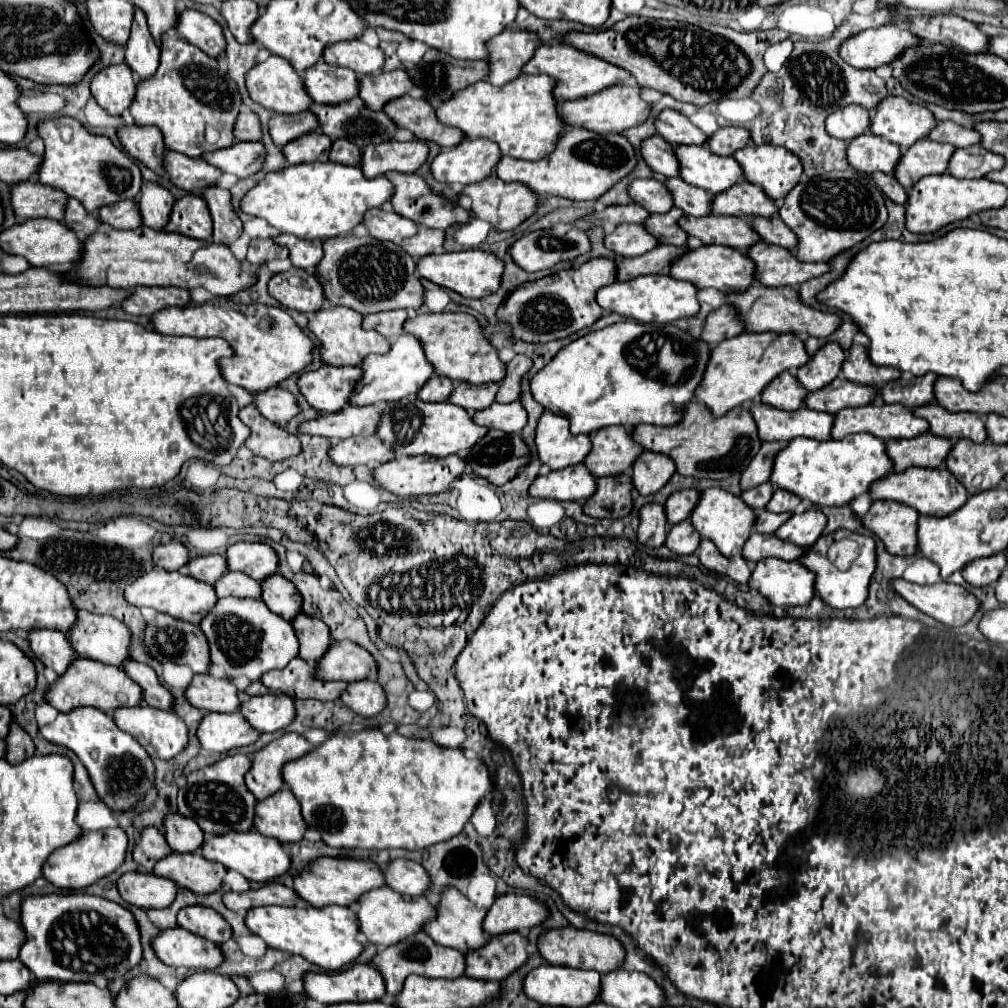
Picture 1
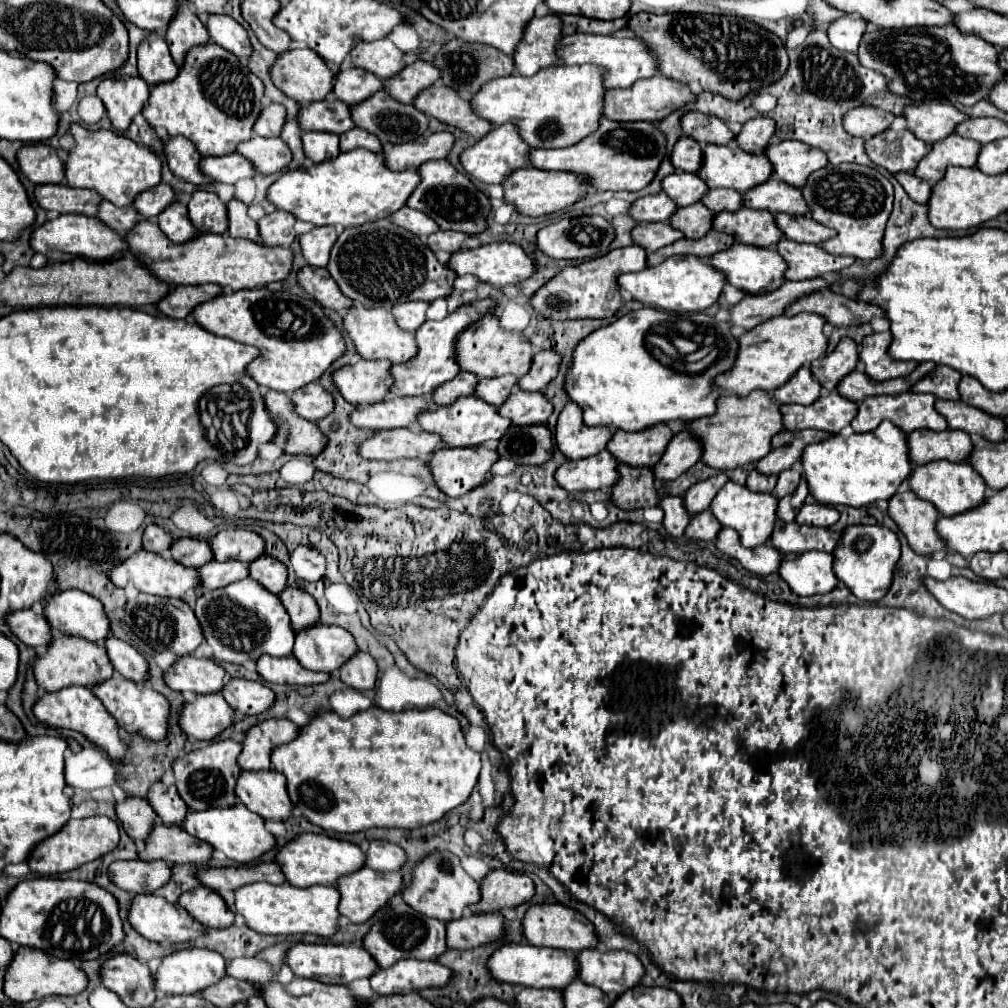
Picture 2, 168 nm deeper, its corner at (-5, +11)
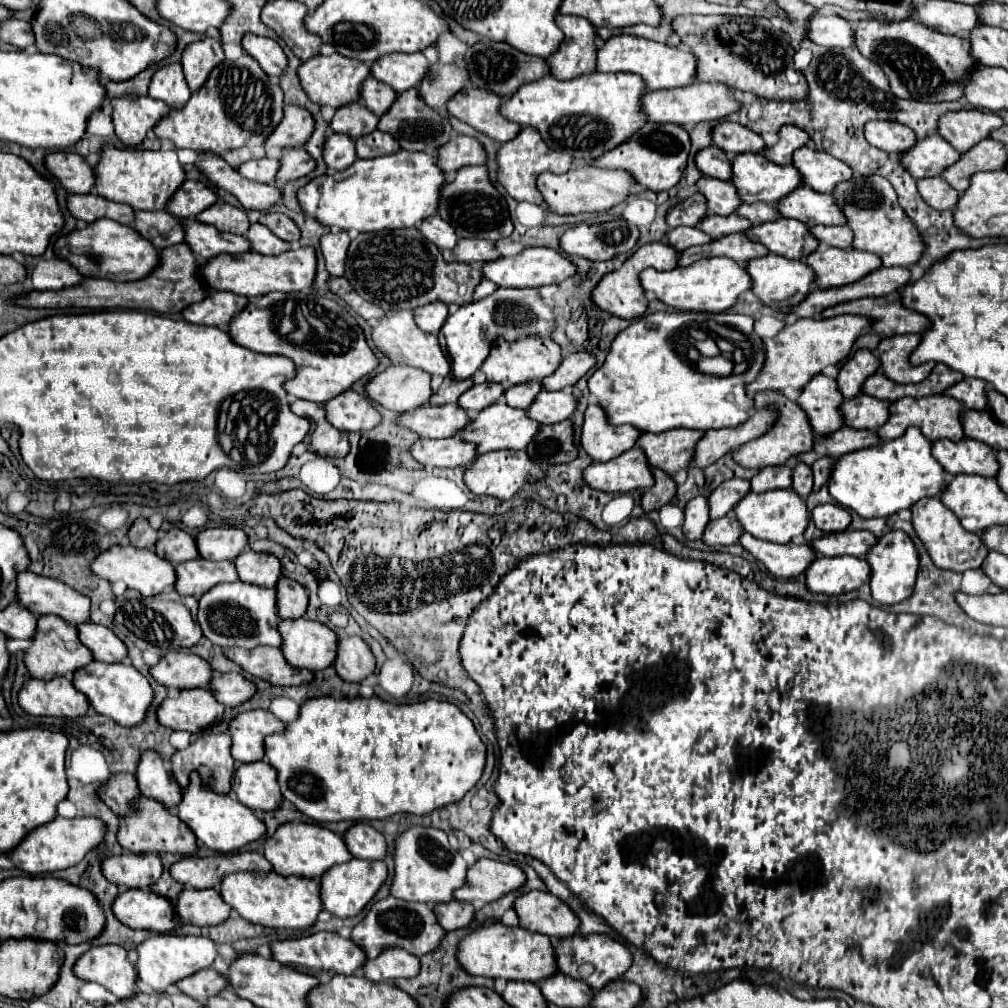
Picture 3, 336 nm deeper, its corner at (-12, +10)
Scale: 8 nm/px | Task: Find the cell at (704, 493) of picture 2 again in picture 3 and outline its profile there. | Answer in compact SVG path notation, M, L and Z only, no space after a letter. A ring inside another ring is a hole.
M728 479L724 481L720 487L716 487L712 491L712 495L708 497L708 505L710 505L710 519L720 519L724 515L728 515L736 501L740 501L744 495L750 493L750 481L746 479Z

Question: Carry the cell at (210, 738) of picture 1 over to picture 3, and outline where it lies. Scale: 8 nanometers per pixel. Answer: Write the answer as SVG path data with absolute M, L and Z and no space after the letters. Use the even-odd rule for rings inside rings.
M192 687L166 697L156 715L164 727L198 733L222 719L224 705L214 699L210 689Z

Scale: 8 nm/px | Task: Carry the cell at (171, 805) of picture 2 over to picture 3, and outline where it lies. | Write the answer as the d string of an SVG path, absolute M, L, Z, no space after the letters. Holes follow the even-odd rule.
M150 749L140 755L136 765L136 783L144 797L152 797L164 803L168 809L174 809L182 799L182 789L172 777L168 763Z

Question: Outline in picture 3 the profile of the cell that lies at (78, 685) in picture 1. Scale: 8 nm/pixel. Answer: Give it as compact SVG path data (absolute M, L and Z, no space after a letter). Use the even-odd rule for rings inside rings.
M40 615L36 633L30 641L32 645L24 651L24 665L30 671L30 675L36 679L54 679L54 677L72 675L76 669L92 661L92 653L80 643L76 627L70 623L64 623L56 615Z

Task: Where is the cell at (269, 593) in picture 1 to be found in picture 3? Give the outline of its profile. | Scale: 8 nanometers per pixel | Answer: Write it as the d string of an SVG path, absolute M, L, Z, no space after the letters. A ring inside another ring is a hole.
M242 551L234 559L234 565L240 581L260 585L260 587L274 587L278 577L282 575L280 561L268 553Z

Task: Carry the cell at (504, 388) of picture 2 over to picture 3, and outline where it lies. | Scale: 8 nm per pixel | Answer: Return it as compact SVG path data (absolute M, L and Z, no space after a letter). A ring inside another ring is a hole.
M528 381L528 383L522 383L522 385L510 387L510 389L504 393L504 401L506 401L510 407L528 409L540 391L542 391L542 383L540 383L540 381Z

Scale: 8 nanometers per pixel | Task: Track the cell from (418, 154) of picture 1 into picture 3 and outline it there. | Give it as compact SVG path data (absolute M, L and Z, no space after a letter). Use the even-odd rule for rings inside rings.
M456 135L440 149L438 165L444 173L450 175L450 173L456 173L460 167L486 165L486 161L488 161L488 153L478 139Z

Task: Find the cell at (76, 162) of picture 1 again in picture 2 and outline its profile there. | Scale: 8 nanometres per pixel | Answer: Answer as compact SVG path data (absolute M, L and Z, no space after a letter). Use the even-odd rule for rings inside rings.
M71 124L69 134L75 138L75 146L65 160L65 184L73 188L91 188L103 200L117 206L131 206L139 192L145 192L161 182L161 160L137 146L131 138L113 130L87 130L81 124Z

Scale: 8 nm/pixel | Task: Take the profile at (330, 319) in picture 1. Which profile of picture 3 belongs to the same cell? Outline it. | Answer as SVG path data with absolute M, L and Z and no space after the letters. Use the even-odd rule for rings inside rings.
M392 311L388 313L384 319L380 319L374 329L372 329L372 339L374 345L394 363L398 365L410 365L410 367L418 367L430 375L440 375L446 377L450 375L450 365L446 355L442 353L442 347L438 343L436 335L424 333L420 331L420 327L416 325L412 311Z

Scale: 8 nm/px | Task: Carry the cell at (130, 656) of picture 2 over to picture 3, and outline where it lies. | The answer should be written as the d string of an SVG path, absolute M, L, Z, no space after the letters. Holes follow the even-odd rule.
M84 623L84 625L76 625L76 629L80 643L94 653L94 661L118 663L128 655L126 645L108 627L96 623Z

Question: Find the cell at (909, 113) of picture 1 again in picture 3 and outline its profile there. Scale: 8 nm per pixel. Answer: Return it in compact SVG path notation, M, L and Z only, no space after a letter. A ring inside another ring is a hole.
M958 111L946 113L940 119L938 133L960 153L966 153L982 139L986 139L994 129L1004 125L1002 117L990 111Z

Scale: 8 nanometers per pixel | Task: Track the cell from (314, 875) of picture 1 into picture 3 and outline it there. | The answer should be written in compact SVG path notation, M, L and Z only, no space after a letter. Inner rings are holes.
M300 821L280 825L276 833L264 841L264 857L278 875L298 875L298 877L322 877L322 873L328 871L334 863L346 863L352 859L340 835L332 833L326 827Z

